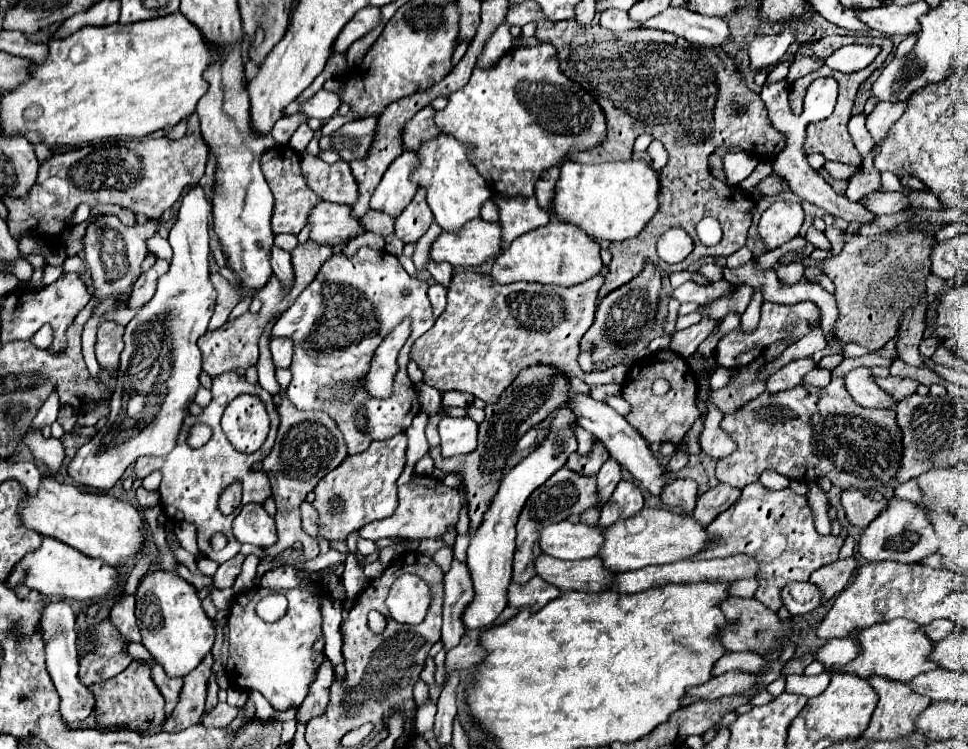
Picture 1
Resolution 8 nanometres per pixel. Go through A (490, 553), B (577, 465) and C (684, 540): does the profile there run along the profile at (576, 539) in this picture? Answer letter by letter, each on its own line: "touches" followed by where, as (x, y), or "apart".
A: apart
B: apart
C: touches (603, 540)

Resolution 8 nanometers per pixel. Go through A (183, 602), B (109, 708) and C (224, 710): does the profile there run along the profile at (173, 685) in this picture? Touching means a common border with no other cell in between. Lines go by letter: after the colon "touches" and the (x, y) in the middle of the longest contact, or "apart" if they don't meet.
A: touches (165, 672)
B: touches (158, 690)
C: apart

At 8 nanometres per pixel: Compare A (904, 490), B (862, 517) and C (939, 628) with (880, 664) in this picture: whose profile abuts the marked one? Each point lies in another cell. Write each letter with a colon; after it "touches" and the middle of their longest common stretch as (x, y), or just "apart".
A: apart
B: apart
C: touches (926, 635)

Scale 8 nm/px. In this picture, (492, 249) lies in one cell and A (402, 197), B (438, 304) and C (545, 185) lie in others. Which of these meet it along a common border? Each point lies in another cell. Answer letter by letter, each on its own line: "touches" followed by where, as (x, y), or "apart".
A: apart
B: apart
C: apart

